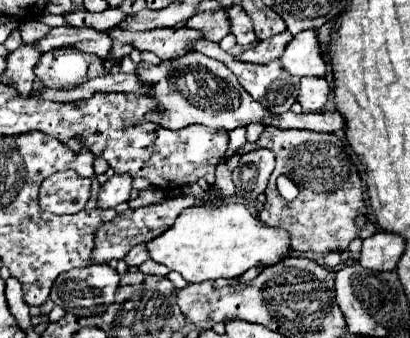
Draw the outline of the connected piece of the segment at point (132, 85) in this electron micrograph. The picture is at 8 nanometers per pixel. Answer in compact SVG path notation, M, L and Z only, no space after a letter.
M116 74L116 76L102 76L102 78L94 78L74 90L52 90L52 88L44 88L40 92L42 98L46 100L56 100L56 102L74 102L74 100L82 100L82 98L90 98L96 92L142 92L142 86L138 84L138 80L134 76L124 76L124 74Z

